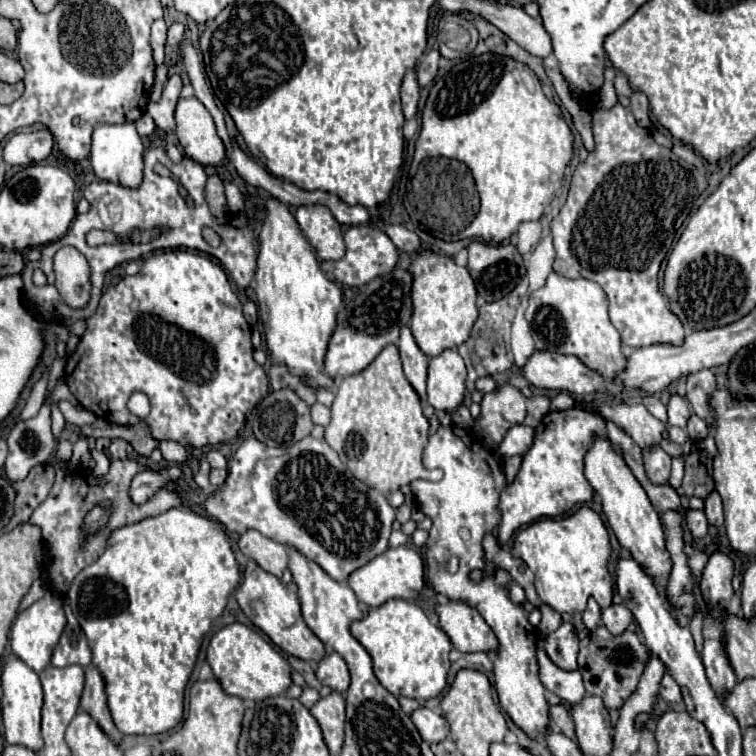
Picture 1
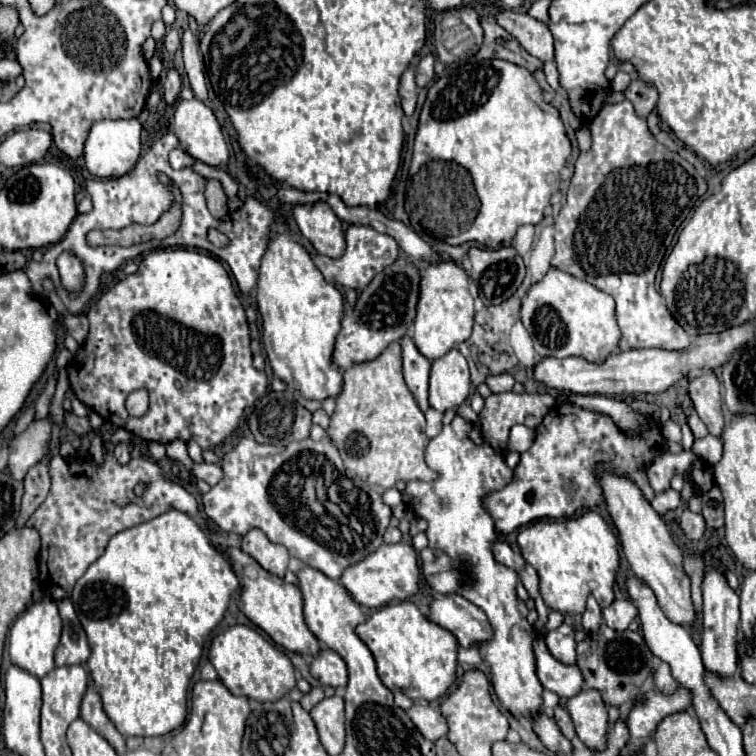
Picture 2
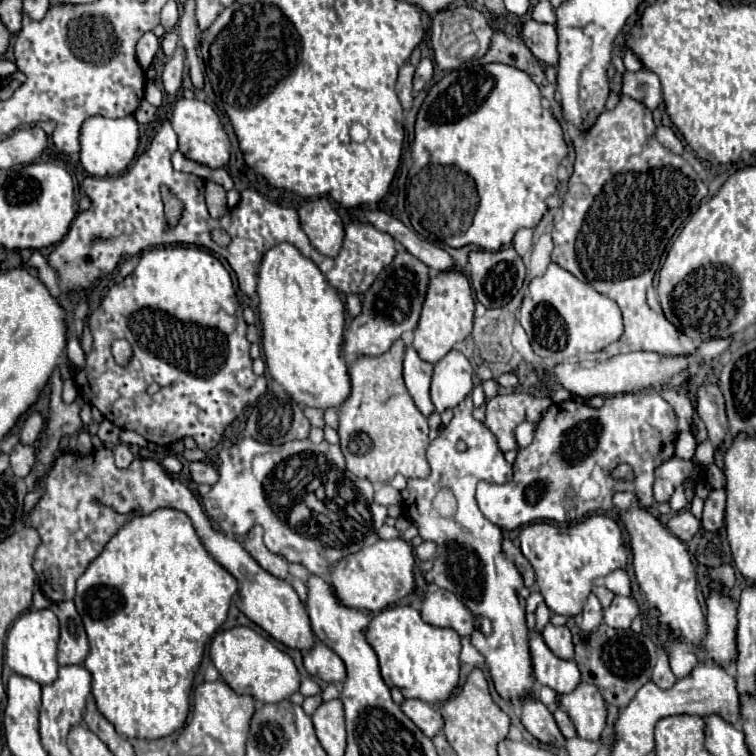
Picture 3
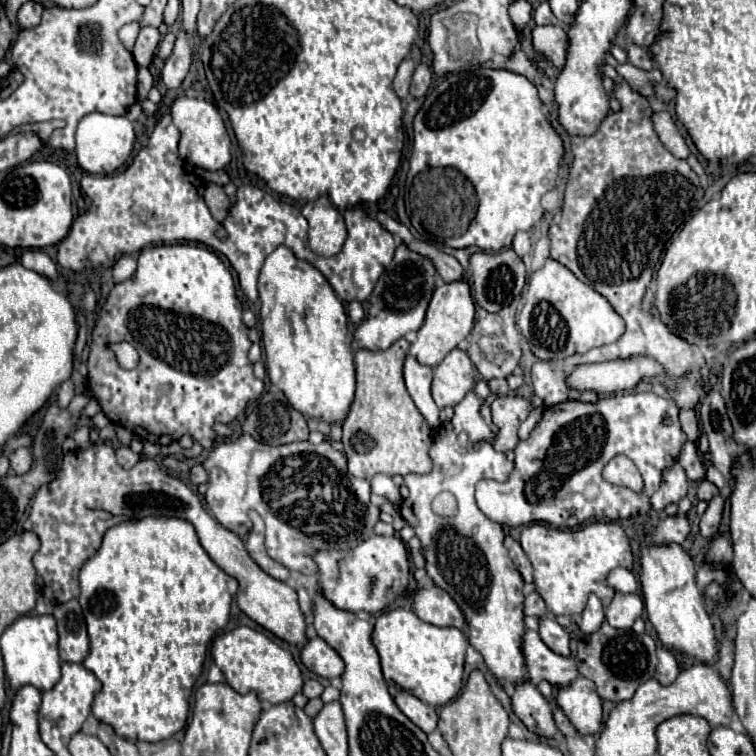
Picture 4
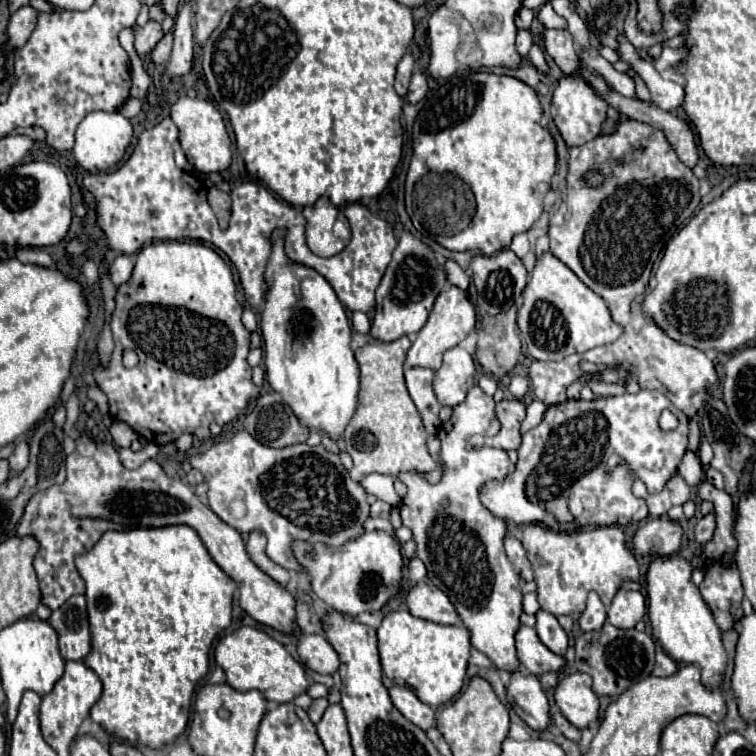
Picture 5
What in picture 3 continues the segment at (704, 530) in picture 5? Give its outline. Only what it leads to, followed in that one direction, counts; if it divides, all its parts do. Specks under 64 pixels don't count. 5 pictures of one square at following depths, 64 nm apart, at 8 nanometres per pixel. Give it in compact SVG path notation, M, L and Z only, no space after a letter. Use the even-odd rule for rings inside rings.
M712 490L704 502L702 528L708 532L716 532L724 524L724 508L726 508L726 492Z

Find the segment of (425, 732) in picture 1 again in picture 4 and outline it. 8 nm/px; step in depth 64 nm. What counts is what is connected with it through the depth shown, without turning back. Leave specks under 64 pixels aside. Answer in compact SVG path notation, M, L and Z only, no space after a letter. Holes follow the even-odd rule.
M400 690L400 692L394 696L394 702L396 702L396 706L398 706L418 728L422 728L426 734L430 734L432 730L436 730L438 712L436 712L434 706L424 704L424 702L418 700L414 694L404 692L404 690Z

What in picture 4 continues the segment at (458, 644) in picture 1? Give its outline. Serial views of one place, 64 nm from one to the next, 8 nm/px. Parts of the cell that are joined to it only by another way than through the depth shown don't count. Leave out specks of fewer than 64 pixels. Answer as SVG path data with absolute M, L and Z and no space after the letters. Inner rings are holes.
M438 586L422 588L422 590L414 592L412 602L414 602L416 616L424 622L430 622L434 626L454 626L460 630L466 624L456 602L450 598L450 594L446 594Z

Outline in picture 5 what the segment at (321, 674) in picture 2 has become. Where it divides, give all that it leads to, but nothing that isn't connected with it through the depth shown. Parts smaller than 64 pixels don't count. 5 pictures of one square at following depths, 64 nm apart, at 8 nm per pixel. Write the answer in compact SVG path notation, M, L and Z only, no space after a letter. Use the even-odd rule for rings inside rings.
M302 634L298 638L296 652L306 668L320 674L334 674L340 666L338 654L334 652L324 634Z

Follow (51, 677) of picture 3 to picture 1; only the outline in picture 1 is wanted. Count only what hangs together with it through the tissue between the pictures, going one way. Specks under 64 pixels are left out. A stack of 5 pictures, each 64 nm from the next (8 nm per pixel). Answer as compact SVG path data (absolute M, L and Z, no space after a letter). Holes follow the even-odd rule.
M46 592L38 602L34 602L30 608L22 610L18 614L18 618L14 620L12 630L10 630L12 654L16 658L20 658L26 666L30 666L34 672L40 674L44 668L50 666L50 656L52 656L54 646L60 640L64 624L66 624L66 616L62 610L62 598L54 592Z

